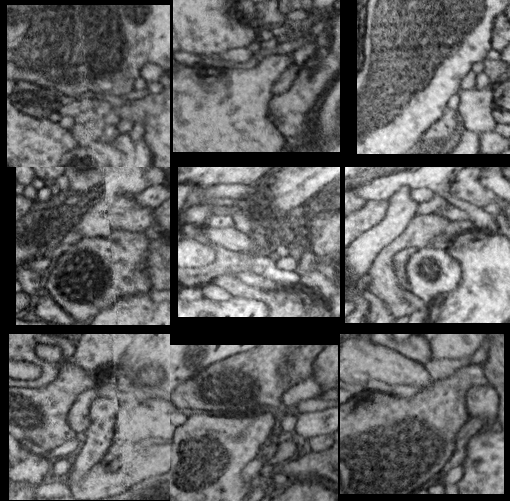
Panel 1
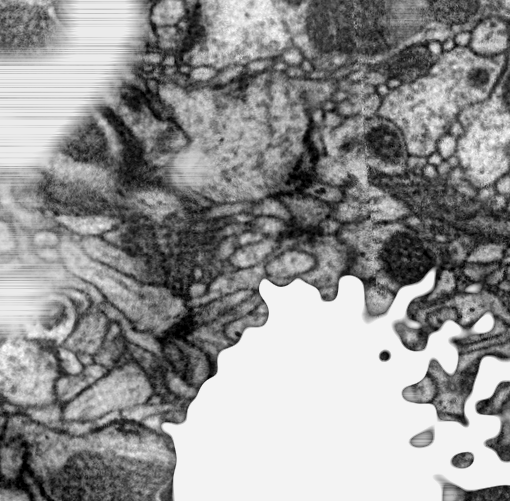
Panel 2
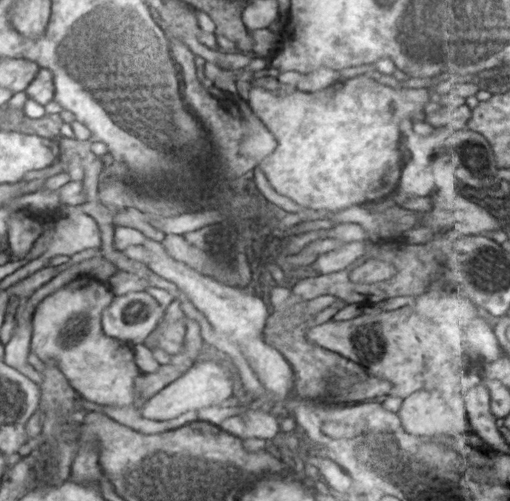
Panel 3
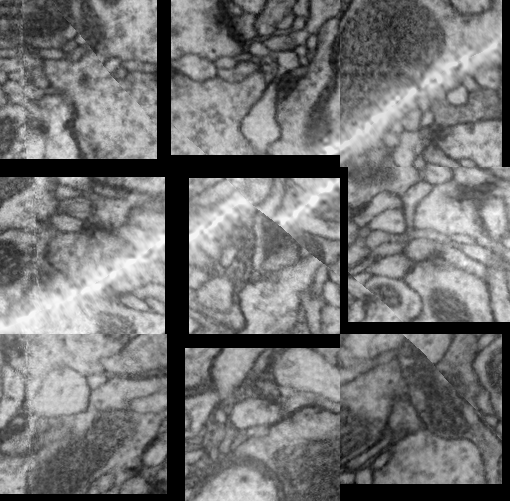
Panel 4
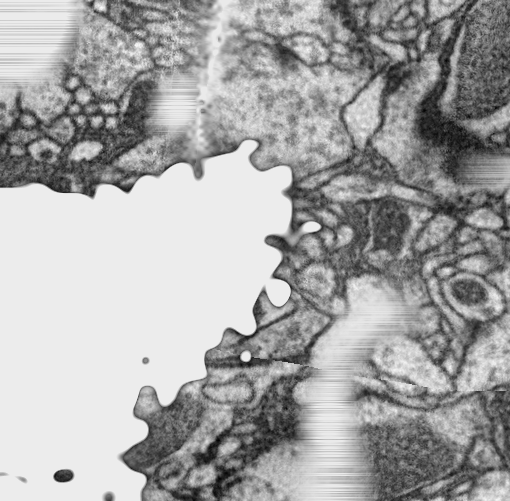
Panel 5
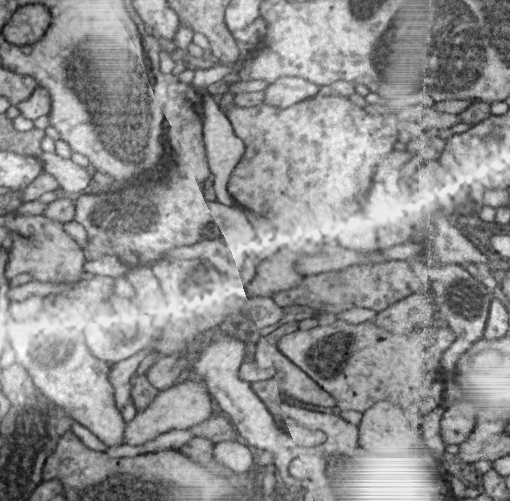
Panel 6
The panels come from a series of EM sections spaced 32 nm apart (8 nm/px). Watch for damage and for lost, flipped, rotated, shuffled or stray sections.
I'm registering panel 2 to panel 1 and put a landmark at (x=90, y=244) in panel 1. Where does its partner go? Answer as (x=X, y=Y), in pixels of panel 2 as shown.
(x=392, y=227)

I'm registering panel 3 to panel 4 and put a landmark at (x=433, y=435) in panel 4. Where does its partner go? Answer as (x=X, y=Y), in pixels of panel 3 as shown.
(x=58, y=490)

